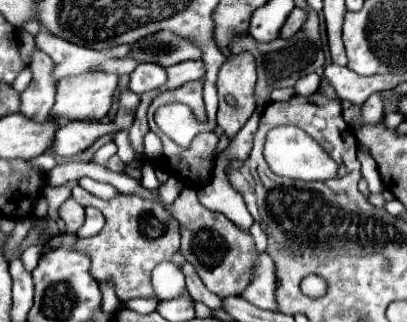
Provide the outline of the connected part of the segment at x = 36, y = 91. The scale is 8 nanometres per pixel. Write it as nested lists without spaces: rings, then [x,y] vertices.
[[[33,51],[29,67],[35,73],[33,81],[36,84],[30,84],[32,86],[28,86],[21,93],[19,113],[41,123],[49,117],[49,111],[55,103],[55,81],[51,79],[51,57],[43,55],[43,51]]]

